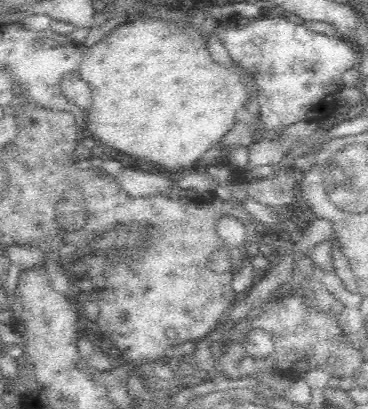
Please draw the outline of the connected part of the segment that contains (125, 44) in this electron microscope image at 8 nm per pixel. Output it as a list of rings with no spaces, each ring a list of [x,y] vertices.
[[[134,17],[132,21],[116,27],[98,45],[82,51],[78,71],[92,89],[94,103],[88,107],[86,121],[92,137],[104,141],[112,149],[158,163],[170,171],[178,171],[182,167],[196,169],[196,161],[234,129],[238,123],[238,119],[234,121],[236,111],[244,107],[248,99],[240,67],[218,65],[208,53],[206,41],[198,33],[192,33],[190,27],[178,27],[160,19],[142,21],[140,17]]]

